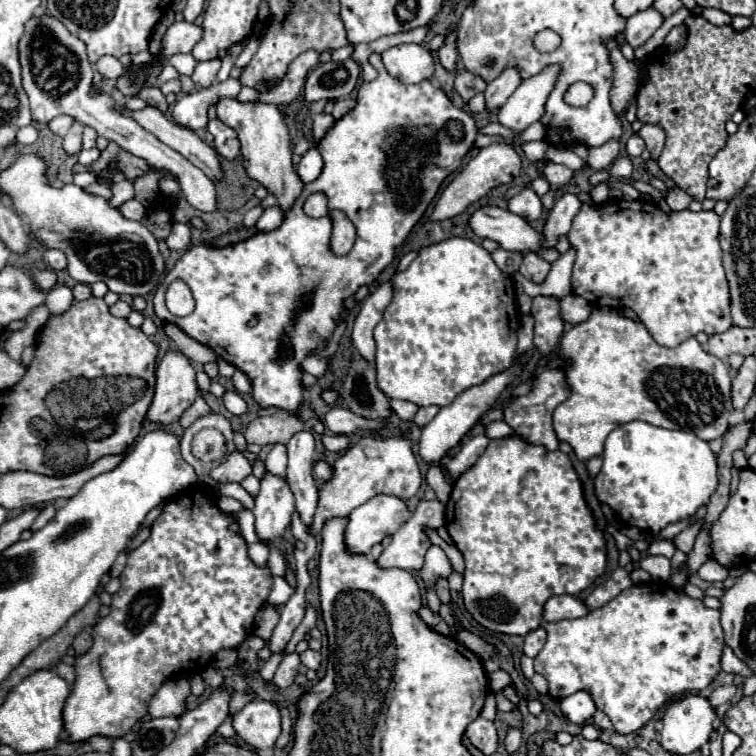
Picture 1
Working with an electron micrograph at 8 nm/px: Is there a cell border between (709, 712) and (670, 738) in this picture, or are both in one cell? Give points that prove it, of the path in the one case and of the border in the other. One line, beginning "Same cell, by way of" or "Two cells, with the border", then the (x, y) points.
Same cell, by way of (681, 727)

